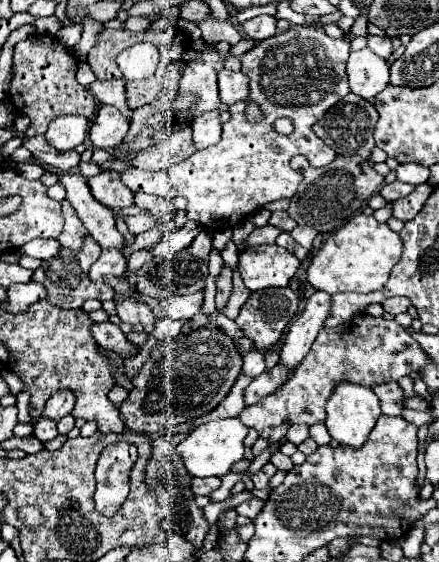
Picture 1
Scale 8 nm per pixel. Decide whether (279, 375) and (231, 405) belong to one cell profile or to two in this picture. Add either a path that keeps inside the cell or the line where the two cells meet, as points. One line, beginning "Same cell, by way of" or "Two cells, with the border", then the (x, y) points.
Two cells, with the border (246, 406), (243, 399), (243, 391), (245, 391), (245, 389), (249, 386), (249, 383), (253, 381), (253, 379)

